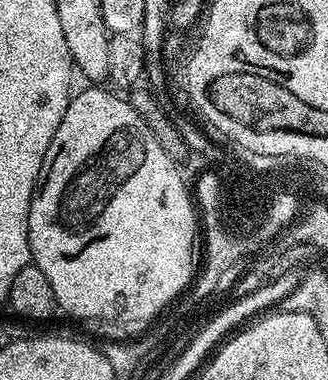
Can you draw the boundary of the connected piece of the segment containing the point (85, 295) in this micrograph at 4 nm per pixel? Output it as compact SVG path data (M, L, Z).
M89 85L86 86L86 91L81 91L70 98L67 105L67 113L63 113L63 121L59 121L59 129L55 129L55 137L51 137L51 145L47 149L47 157L43 161L43 169L41 170L41 177L39 186L31 201L31 209L29 210L29 254L31 256L32 266L43 269L43 273L47 277L47 282L51 285L51 290L55 293L55 301L58 308L62 312L66 311L69 315L74 315L77 319L118 319L124 325L138 323L143 317L153 315L153 311L157 311L157 307L161 307L161 303L165 303L165 299L169 299L169 295L173 295L173 291L177 291L177 287L187 285L194 282L195 269L193 271L193 246L198 246L199 243L199 215L195 210L194 200L191 198L191 191L185 188L185 183L181 180L178 164L173 162L171 157L167 157L167 153L163 153L163 145L159 145L159 141L155 141L155 133L151 133L151 129L147 129L147 121L143 121L143 117L139 117L139 113L135 111L129 103L128 98L122 97L120 99L112 90L104 91L104 86Z

